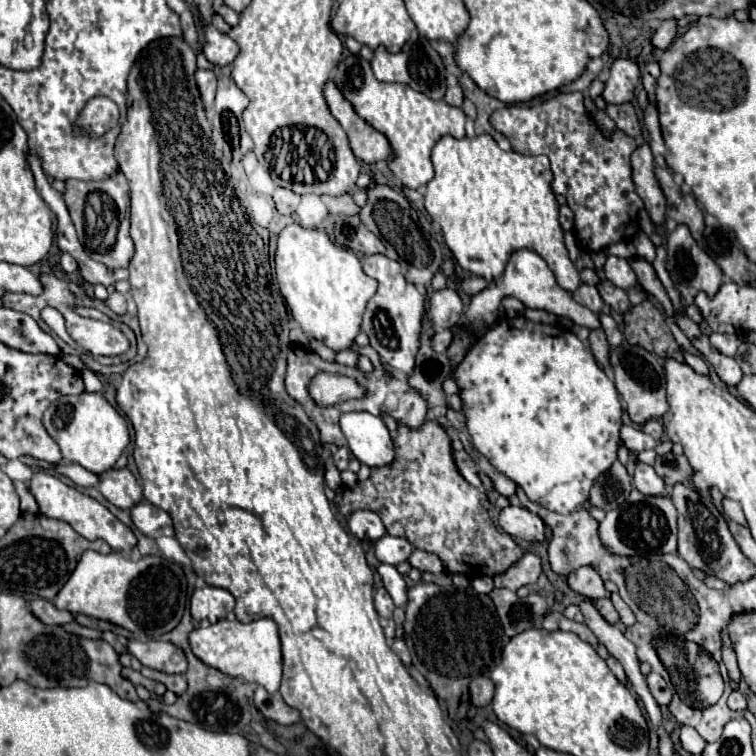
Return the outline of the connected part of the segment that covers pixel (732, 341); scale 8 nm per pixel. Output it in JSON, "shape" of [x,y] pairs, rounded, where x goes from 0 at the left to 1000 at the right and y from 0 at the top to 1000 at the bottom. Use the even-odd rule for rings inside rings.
{"shape":[[[942,440],[939,443],[939,456],[944,462],[950,462],[952,467],[963,470],[963,472],[971,472],[974,470],[974,462],[979,456],[979,446],[976,443],[950,443],[950,440]]]}

